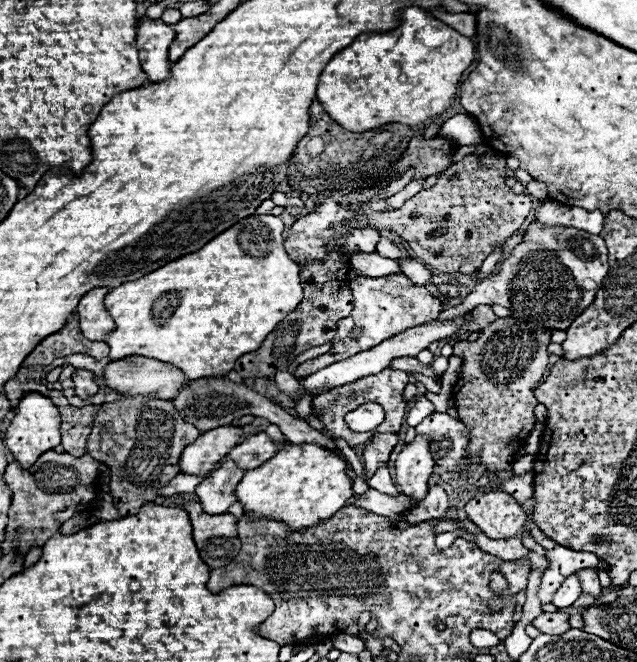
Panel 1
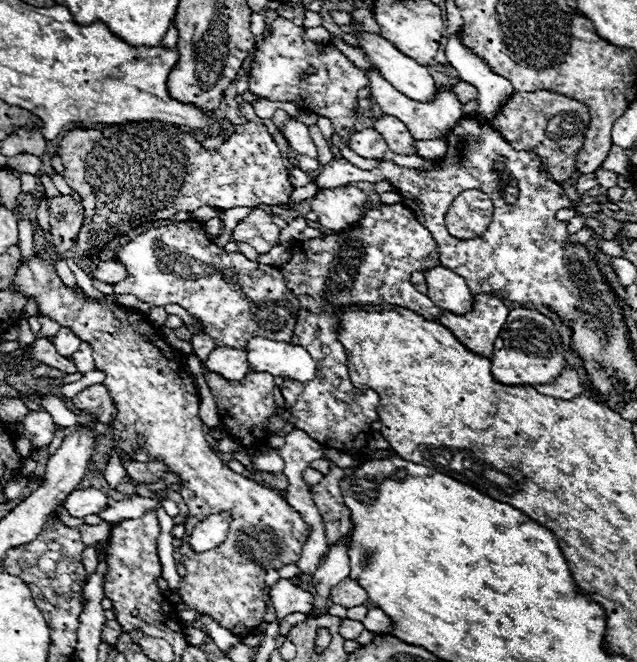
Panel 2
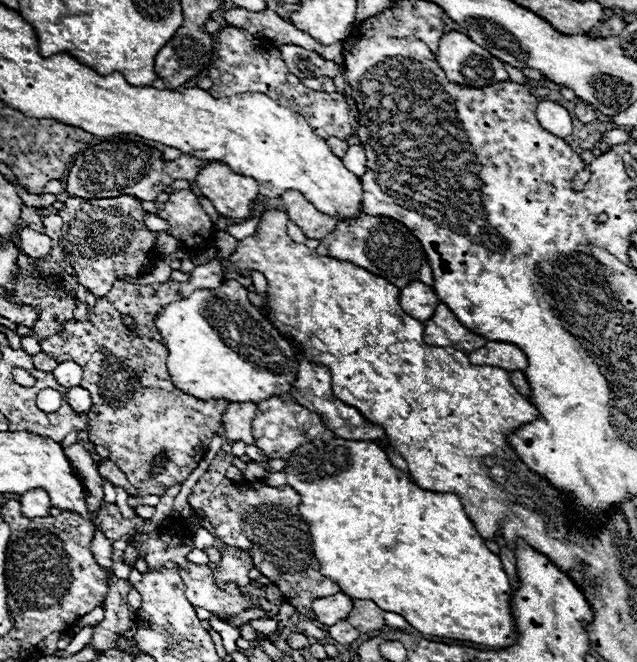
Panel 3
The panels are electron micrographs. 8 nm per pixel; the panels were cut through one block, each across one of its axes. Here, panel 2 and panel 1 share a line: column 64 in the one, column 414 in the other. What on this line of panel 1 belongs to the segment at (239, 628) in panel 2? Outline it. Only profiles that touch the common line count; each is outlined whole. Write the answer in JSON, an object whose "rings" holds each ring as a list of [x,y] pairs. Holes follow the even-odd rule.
{"rings":[[[404,274],[396,276],[384,276],[384,278],[356,278],[350,282],[350,290],[354,296],[354,310],[350,312],[348,318],[340,320],[336,326],[336,340],[330,352],[302,362],[294,376],[304,378],[314,374],[318,368],[324,368],[326,364],[334,364],[334,360],[344,360],[346,356],[352,356],[354,352],[362,352],[366,348],[374,348],[380,342],[408,330],[420,324],[428,324],[438,318],[438,314],[444,310],[442,302],[426,288],[414,286]],[[334,358],[334,360],[330,360]]]}

